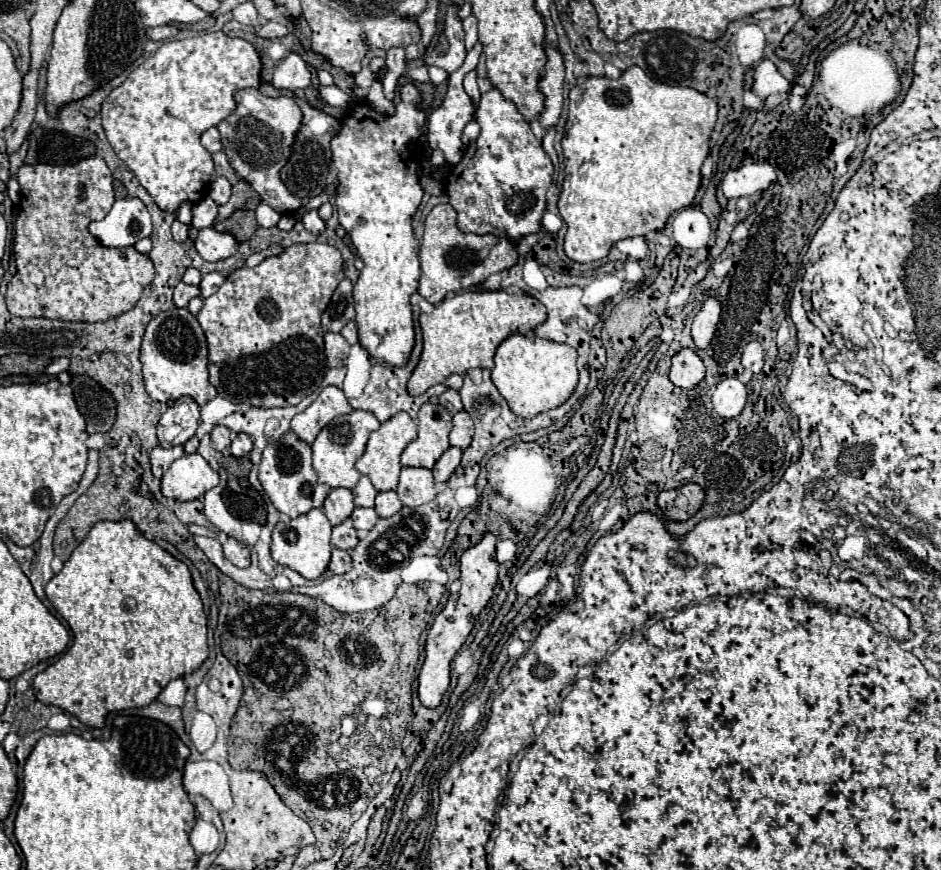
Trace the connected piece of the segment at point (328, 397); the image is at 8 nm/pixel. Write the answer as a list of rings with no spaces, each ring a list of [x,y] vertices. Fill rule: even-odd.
[[[326,387],[322,389],[322,393],[314,399],[314,403],[298,413],[292,423],[290,429],[298,435],[300,441],[312,445],[316,435],[338,415],[346,415],[350,413],[352,407],[348,405],[348,399],[344,397],[344,393],[338,387]]]

